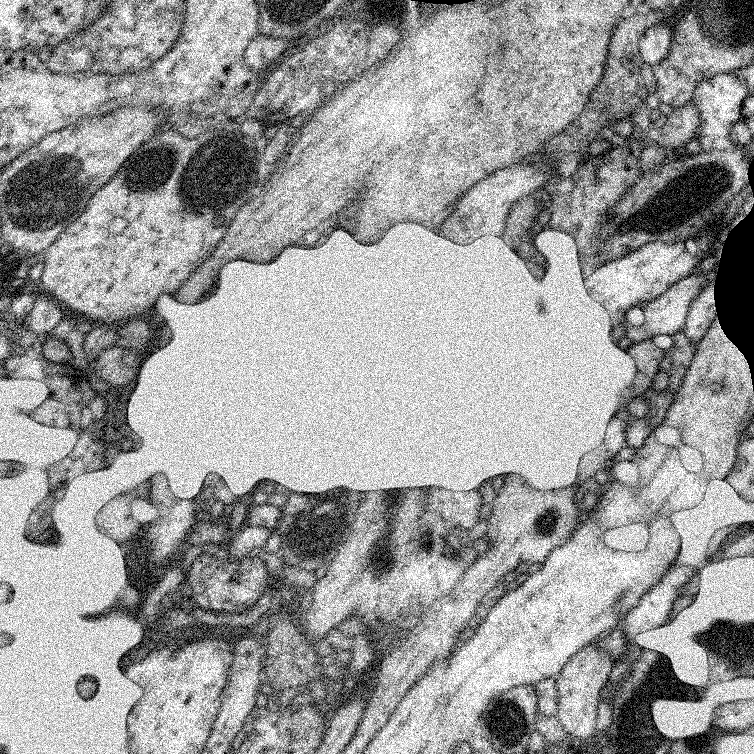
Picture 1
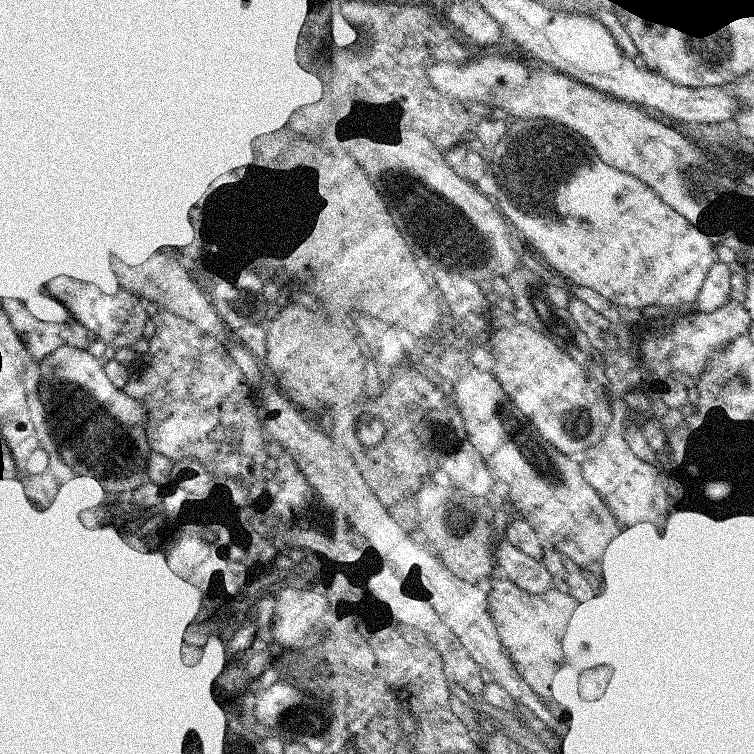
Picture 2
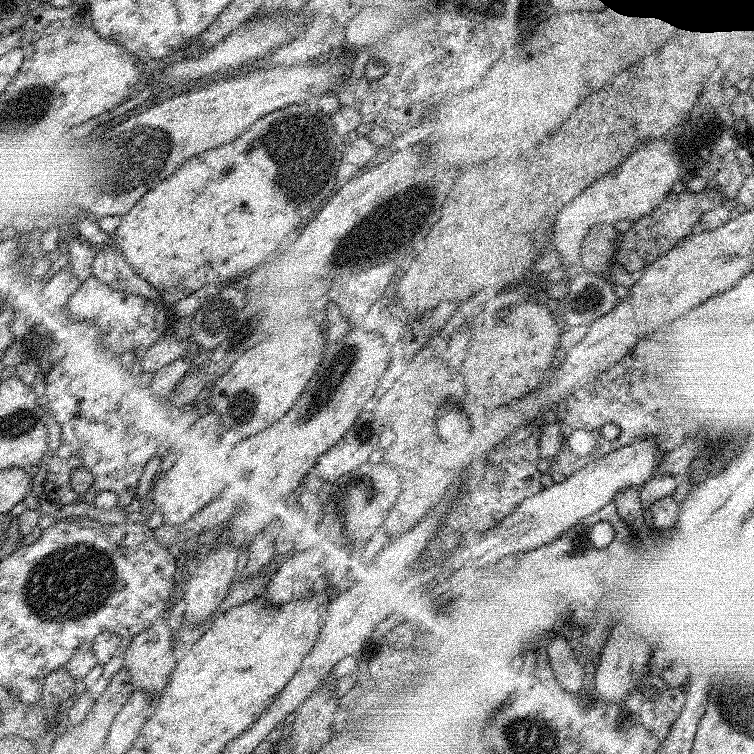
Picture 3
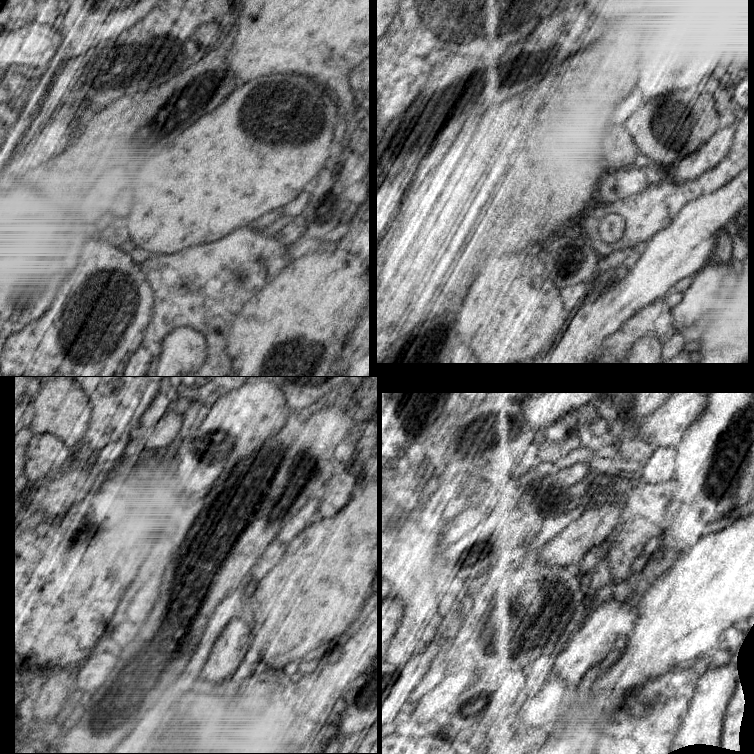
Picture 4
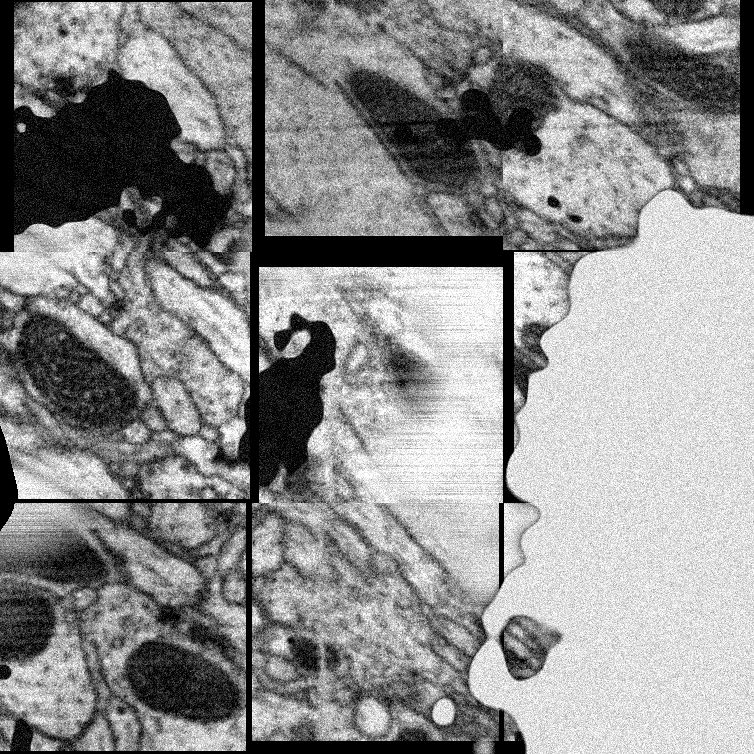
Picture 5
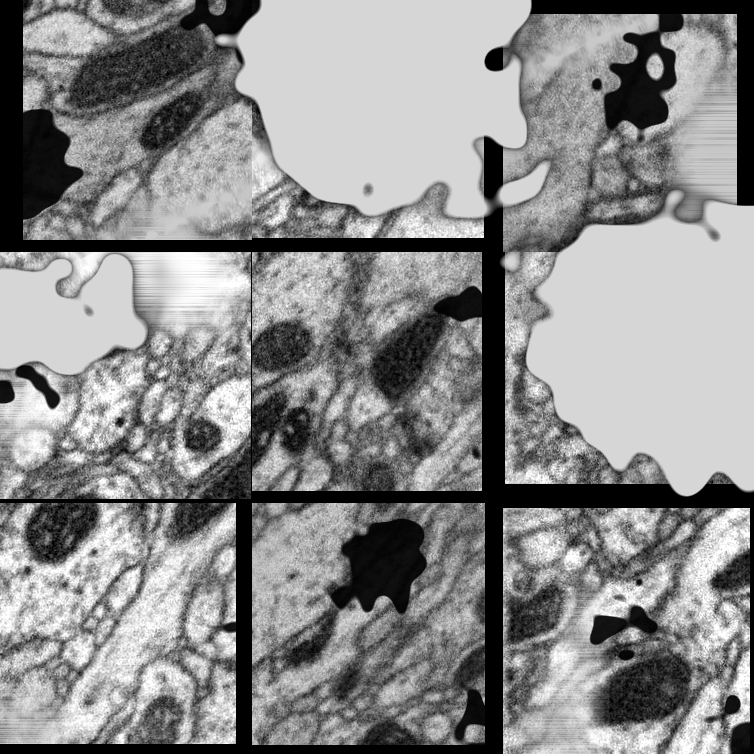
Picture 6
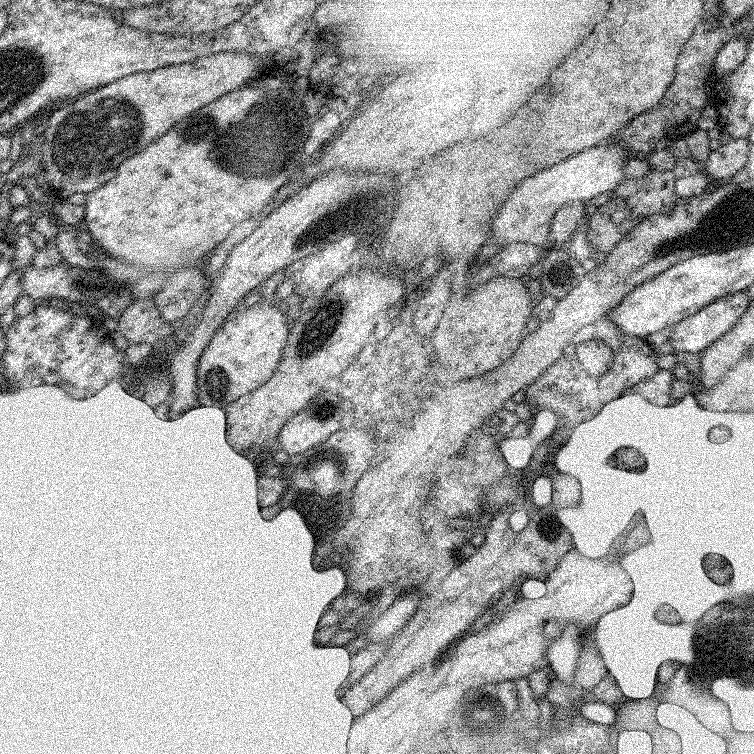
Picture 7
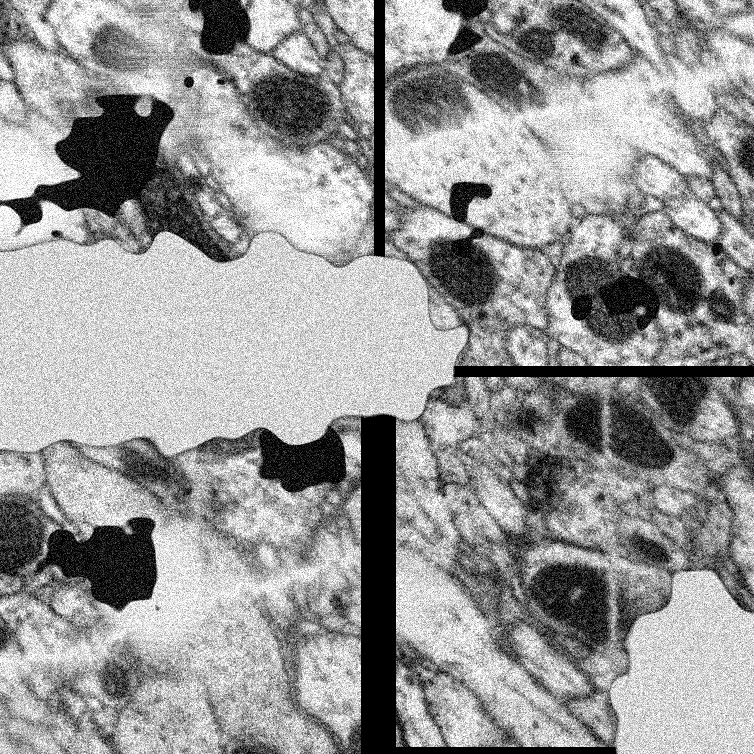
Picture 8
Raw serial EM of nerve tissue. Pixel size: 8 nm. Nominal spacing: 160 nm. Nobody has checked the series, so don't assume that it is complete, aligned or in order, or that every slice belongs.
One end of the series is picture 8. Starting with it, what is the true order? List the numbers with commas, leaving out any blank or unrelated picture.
8, 4, 6, 5, 2, 3, 7, 1

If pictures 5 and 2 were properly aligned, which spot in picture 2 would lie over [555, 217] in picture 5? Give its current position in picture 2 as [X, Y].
[589, 282]

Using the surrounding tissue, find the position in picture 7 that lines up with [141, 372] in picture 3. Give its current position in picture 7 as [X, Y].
[112, 346]

